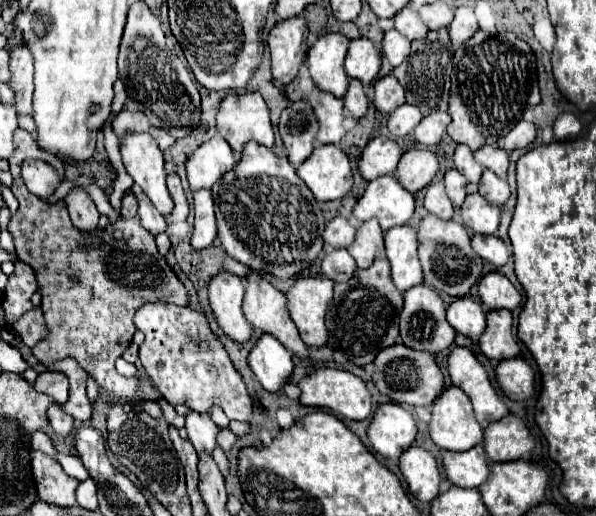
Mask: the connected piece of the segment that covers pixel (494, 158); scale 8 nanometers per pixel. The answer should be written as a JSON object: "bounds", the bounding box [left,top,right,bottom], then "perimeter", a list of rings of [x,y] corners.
{"bounds":[474,146,510,178],"perimeter":[[[482,146],[482,148],[478,148],[478,152],[474,152],[474,158],[476,158],[476,162],[480,166],[492,170],[498,178],[506,178],[510,156],[502,148],[498,148],[498,146]]]}

